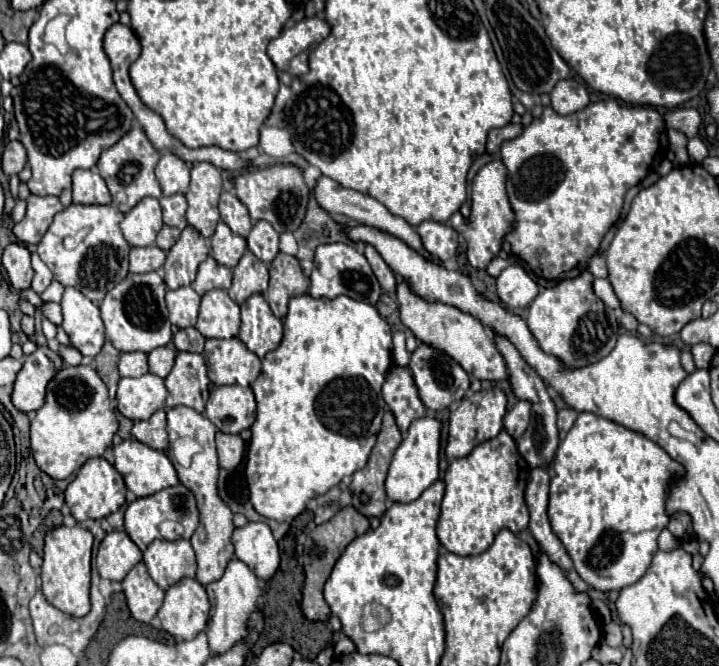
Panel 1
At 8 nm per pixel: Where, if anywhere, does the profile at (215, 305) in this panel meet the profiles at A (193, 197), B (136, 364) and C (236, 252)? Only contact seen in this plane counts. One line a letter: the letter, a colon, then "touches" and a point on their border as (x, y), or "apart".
A: apart
B: apart
C: apart

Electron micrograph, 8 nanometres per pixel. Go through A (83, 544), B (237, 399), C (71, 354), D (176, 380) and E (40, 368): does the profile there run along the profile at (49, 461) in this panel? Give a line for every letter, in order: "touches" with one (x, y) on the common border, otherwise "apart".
A: apart
B: apart
C: touches (74, 366)
D: apart
E: touches (46, 391)

